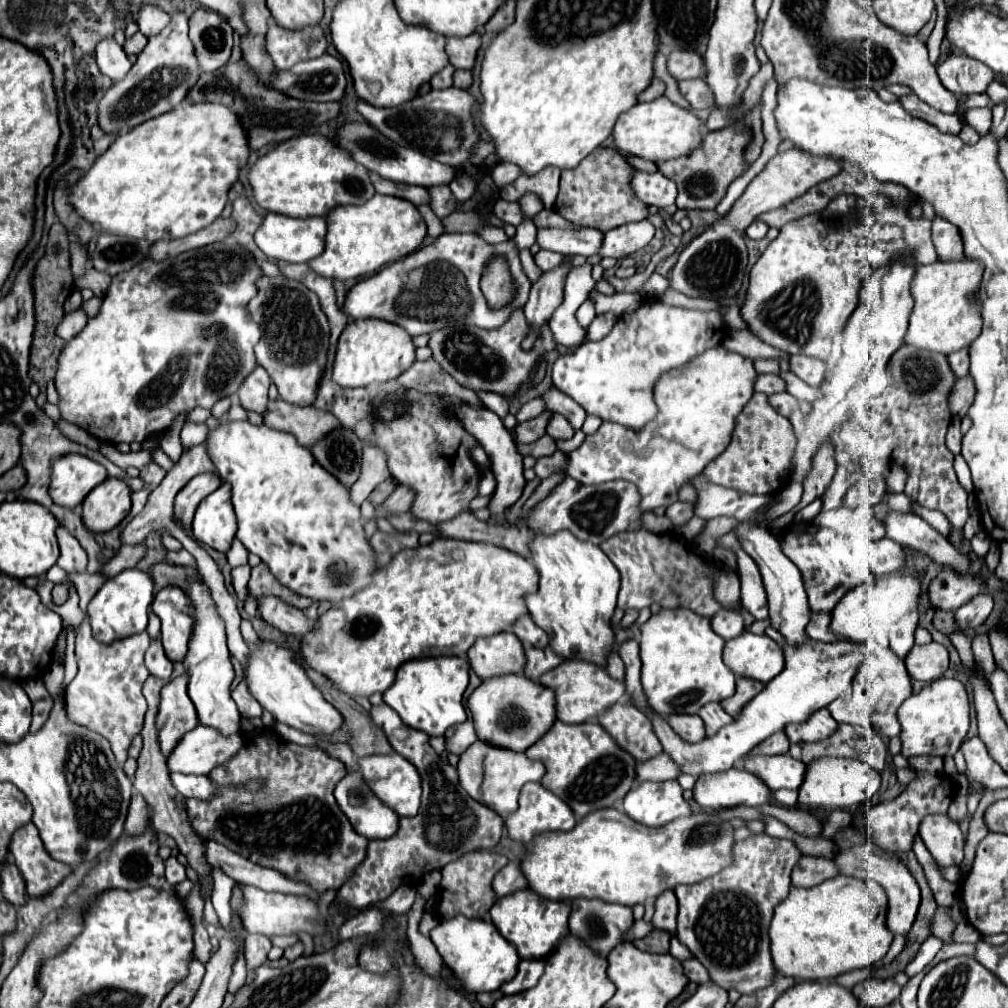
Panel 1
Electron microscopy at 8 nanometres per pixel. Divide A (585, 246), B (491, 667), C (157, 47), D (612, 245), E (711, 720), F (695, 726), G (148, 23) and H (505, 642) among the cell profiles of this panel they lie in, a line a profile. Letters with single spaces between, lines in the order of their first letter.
A
B H
C
D
E
F
G

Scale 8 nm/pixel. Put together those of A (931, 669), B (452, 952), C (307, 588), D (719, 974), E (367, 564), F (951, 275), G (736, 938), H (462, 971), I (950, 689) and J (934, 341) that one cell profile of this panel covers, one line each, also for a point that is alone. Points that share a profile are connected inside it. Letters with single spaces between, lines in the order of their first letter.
A
B H
C E
D G
F J
I

